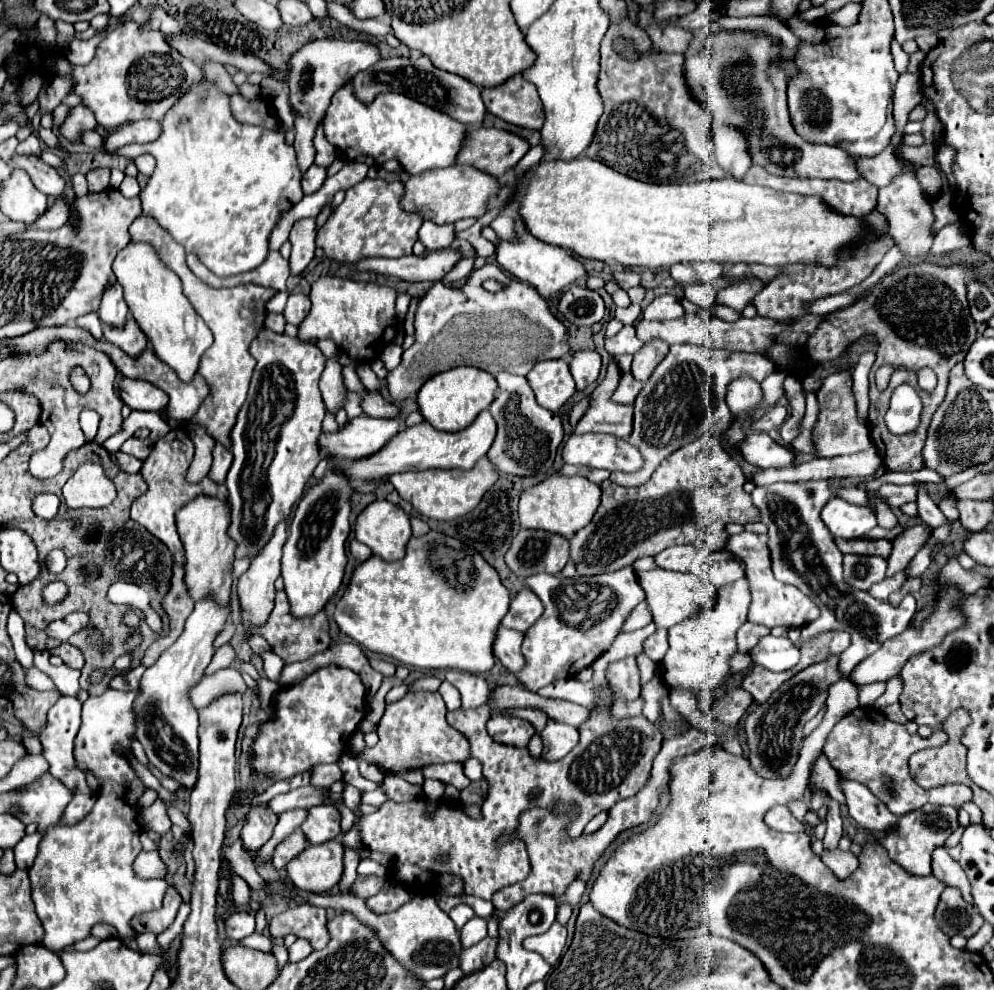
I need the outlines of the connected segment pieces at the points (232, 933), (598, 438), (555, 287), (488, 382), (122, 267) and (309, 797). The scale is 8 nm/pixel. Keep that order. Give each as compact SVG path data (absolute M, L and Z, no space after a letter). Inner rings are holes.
M233 910L225 916L225 934L229 940L239 942L245 936L253 934L255 930L255 916L247 910Z
M573 434L563 446L563 460L609 472L637 472L645 464L635 446L609 434Z
M517 224L517 242L505 242L499 240L497 244L497 264L509 272L509 276L519 278L521 282L527 282L529 286L533 286L537 290L537 294L541 298L551 298L555 294L559 294L565 286L573 284L577 278L585 276L585 270L581 266L579 260L575 260L575 256L559 246L549 246L537 238L533 238L521 224Z
M459 366L429 378L417 394L417 404L419 404L419 412L431 426L443 432L459 432L467 428L481 410L489 408L489 404L495 398L495 390L497 390L497 382L489 372L471 366Z
M143 242L127 244L127 248L115 258L113 272L117 282L123 286L123 298L129 306L129 312L143 334L147 334L155 356L171 366L183 382L191 382L195 378L201 354L213 344L213 336L203 318L195 314L189 300L183 296L179 278L167 270L155 250Z
M305 786L305 788L297 788L291 790L287 794L279 794L275 796L269 806L275 814L281 814L283 810L297 810L297 808L311 808L315 804L321 804L321 794L323 788L315 788L315 786Z

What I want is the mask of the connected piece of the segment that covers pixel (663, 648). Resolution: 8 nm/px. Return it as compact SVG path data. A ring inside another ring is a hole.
M655 630L643 644L643 650L645 654L657 662L663 658L663 654L667 652L667 630Z

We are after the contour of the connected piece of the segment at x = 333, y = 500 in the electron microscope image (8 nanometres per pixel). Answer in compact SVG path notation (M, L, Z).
M327 470L323 480L303 494L293 518L289 520L289 536L281 558L281 576L285 580L285 594L289 596L293 618L307 618L321 612L331 598L335 598L341 586L347 566L345 542L351 530L349 496L351 482L339 472Z

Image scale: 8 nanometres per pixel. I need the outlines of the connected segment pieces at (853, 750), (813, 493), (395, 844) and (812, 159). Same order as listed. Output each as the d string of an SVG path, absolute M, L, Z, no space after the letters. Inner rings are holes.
M857 708L833 726L823 746L823 752L827 754L835 770L841 770L851 780L863 782L893 814L903 816L925 804L961 808L965 802L971 800L969 786L949 784L949 786L939 786L935 790L925 790L909 774L911 754L925 748L941 746L945 742L947 734L943 730L935 730L929 738L921 738L919 734L911 736L903 724L887 720L881 712L869 712L865 708Z
M825 480L821 482L805 482L805 484L787 484L775 482L771 486L757 486L751 494L755 508L761 512L761 522L767 524L769 532L769 550L771 550L771 564L773 574L779 582L797 586L805 596L809 596L821 610L815 622L809 622L801 628L801 642L805 642L805 634L819 634L827 630L845 630L851 634L849 652L841 654L843 662L855 662L859 658L867 658L879 646L903 632L913 614L915 614L915 598L909 594L903 602L895 608L887 602L871 598L867 592L855 590L843 582L843 554L835 546L829 530L825 528L823 520L819 518L821 508L831 498L829 486Z
M625 658L613 662L607 670L607 680L615 690L615 698L595 702L591 706L591 716L583 722L583 726L579 726L579 744L567 754L567 758L553 764L547 764L541 758L531 758L525 748L491 742L485 728L492 714L487 704L473 710L447 712L447 722L469 740L471 756L481 760L483 774L489 780L489 796L481 806L481 820L467 816L463 806L443 800L437 802L433 816L427 816L427 798L403 804L387 802L377 812L359 818L357 830L363 844L371 850L393 856L393 878L399 878L399 882L411 882L425 892L429 888L433 892L433 880L439 874L453 874L463 880L465 894L491 900L497 890L526 878L531 865L523 840L517 838L521 812L535 806L551 806L559 810L567 808L567 802L575 802L575 822L571 822L567 834L577 838L583 834L583 828L593 816L607 812L613 804L637 794L643 788L651 764L661 750L663 734L659 722L653 724L645 716L615 718L611 714L611 704L615 700L635 700L641 692L637 660ZM501 838L509 838L509 842L499 844Z
M713 34L713 54L707 50L699 50L699 54L685 56L685 82L689 88L689 94L697 98L713 116L713 128L717 126L731 126L739 130L747 142L747 152L753 158L755 164L763 166L769 174L775 176L789 176L789 178L825 178L825 180L843 180L853 182L859 180L861 174L857 170L855 158L851 158L843 148L839 146L827 146L827 144L809 144L801 140L801 136L793 130L789 122L787 112L787 76L783 70L767 70L767 62L783 50L783 46L775 46L771 42L771 36L753 36L753 34Z

